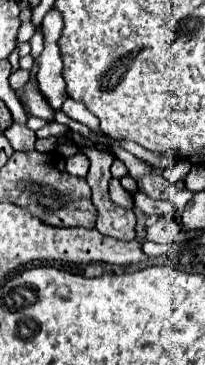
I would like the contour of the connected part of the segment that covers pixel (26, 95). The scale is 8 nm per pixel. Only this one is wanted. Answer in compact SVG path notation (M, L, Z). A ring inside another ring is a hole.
M36 78L28 80L24 84L24 88L20 90L20 94L16 94L16 96L18 96L18 100L20 100L20 104L22 104L22 108L26 110L28 116L38 116L38 118L44 118L44 120L54 120L54 110L46 102L46 98L42 96Z

